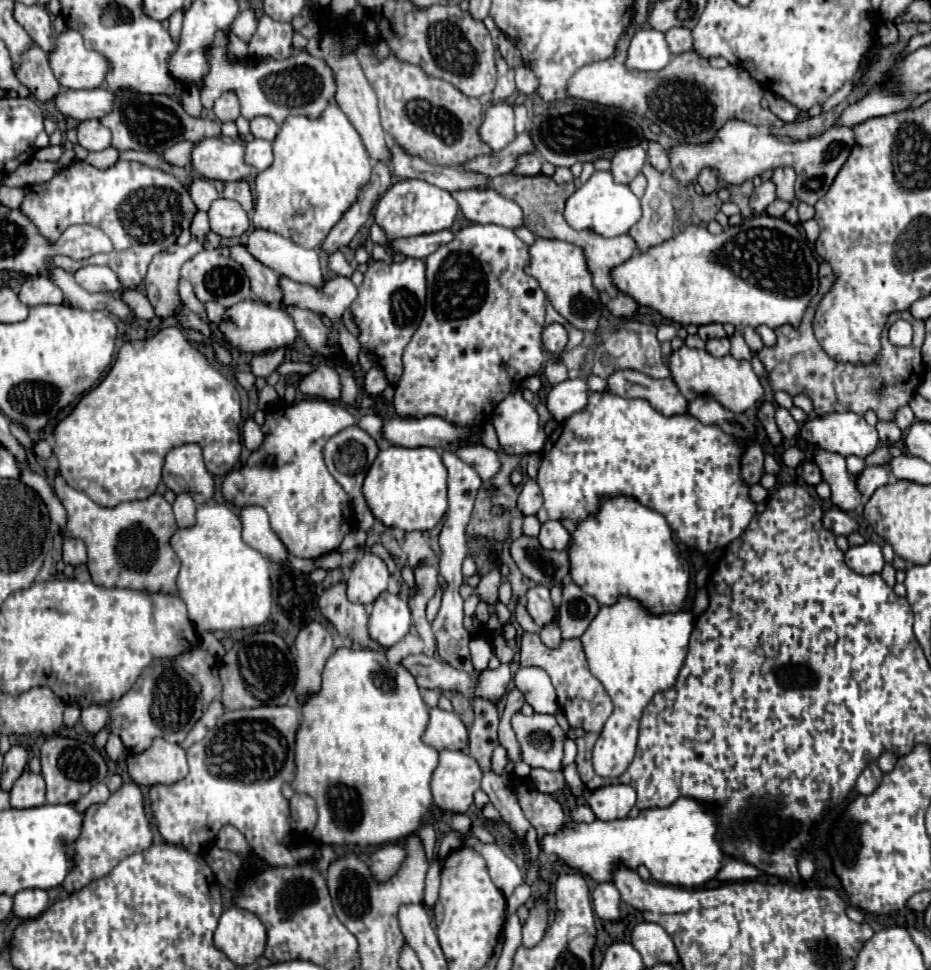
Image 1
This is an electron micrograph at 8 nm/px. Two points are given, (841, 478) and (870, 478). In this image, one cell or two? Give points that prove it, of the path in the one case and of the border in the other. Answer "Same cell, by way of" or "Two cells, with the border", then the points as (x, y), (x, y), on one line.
Two cells, with the border (857, 477), (857, 487), (858, 490), (862, 493), (863, 500)

